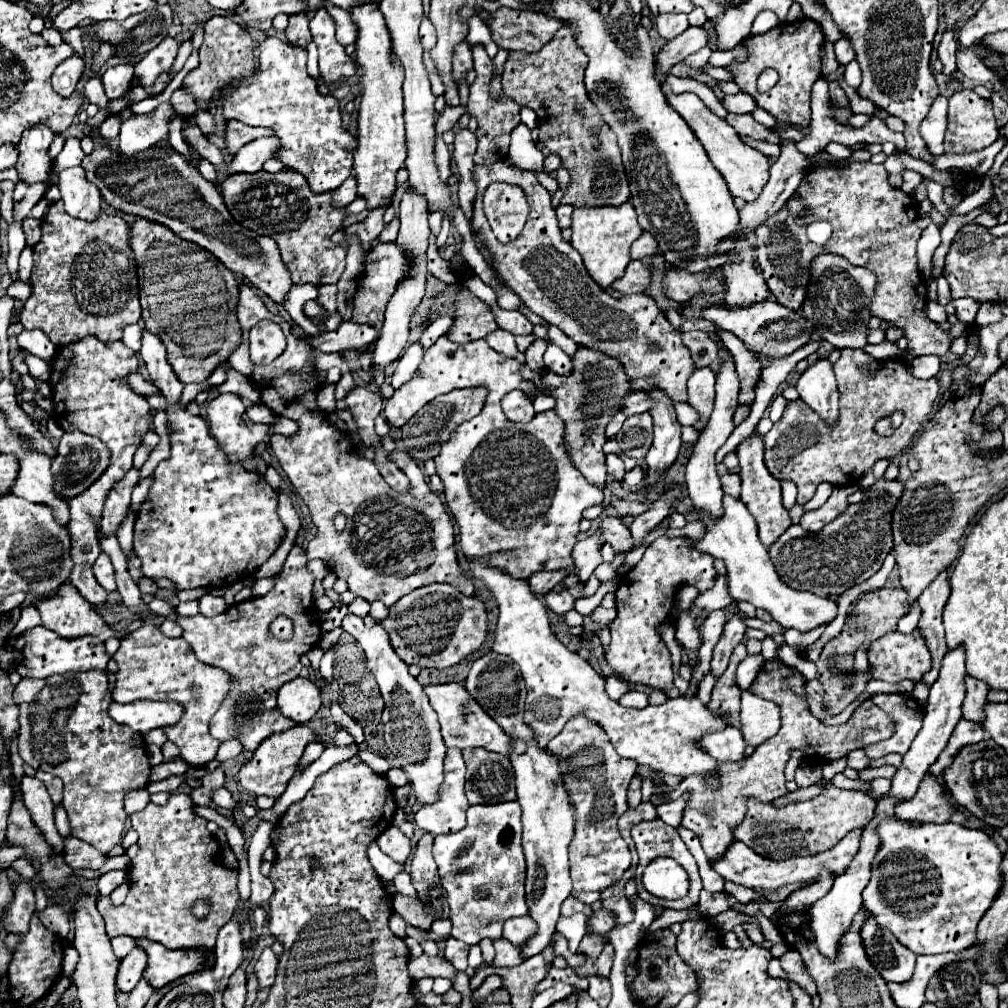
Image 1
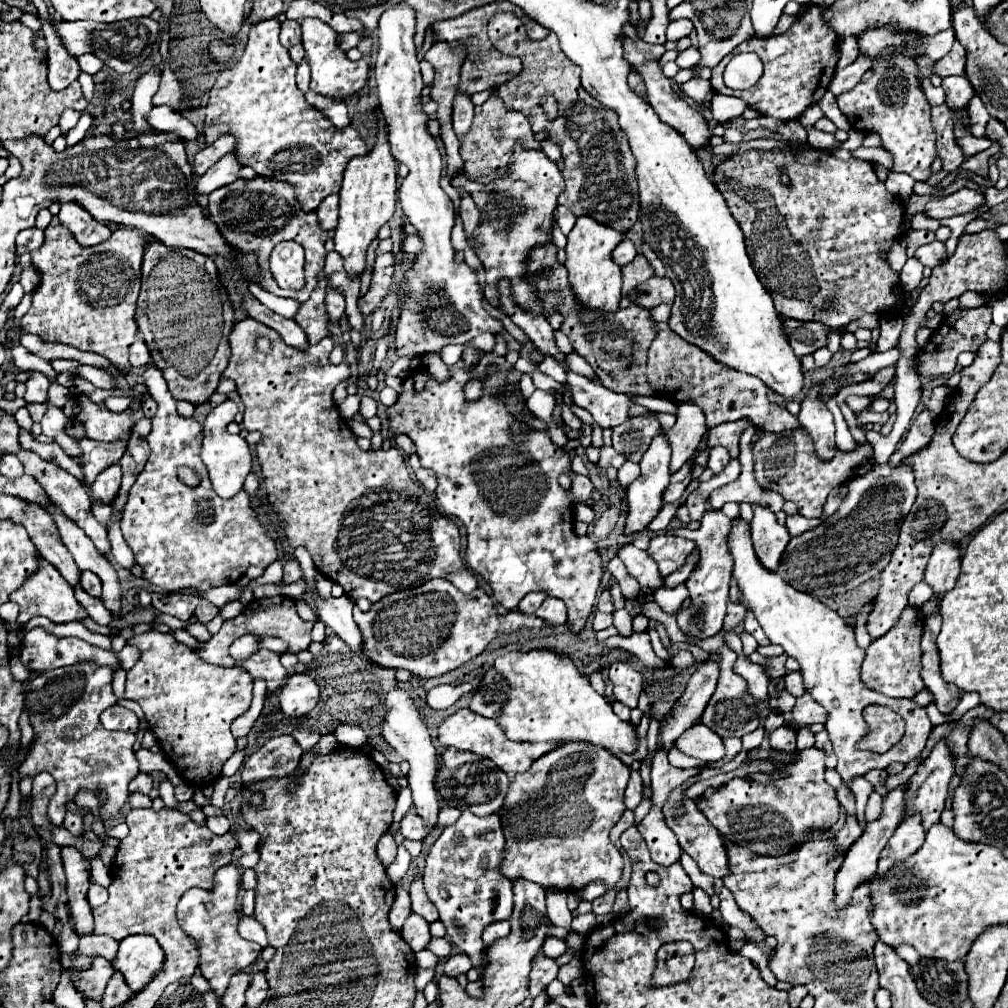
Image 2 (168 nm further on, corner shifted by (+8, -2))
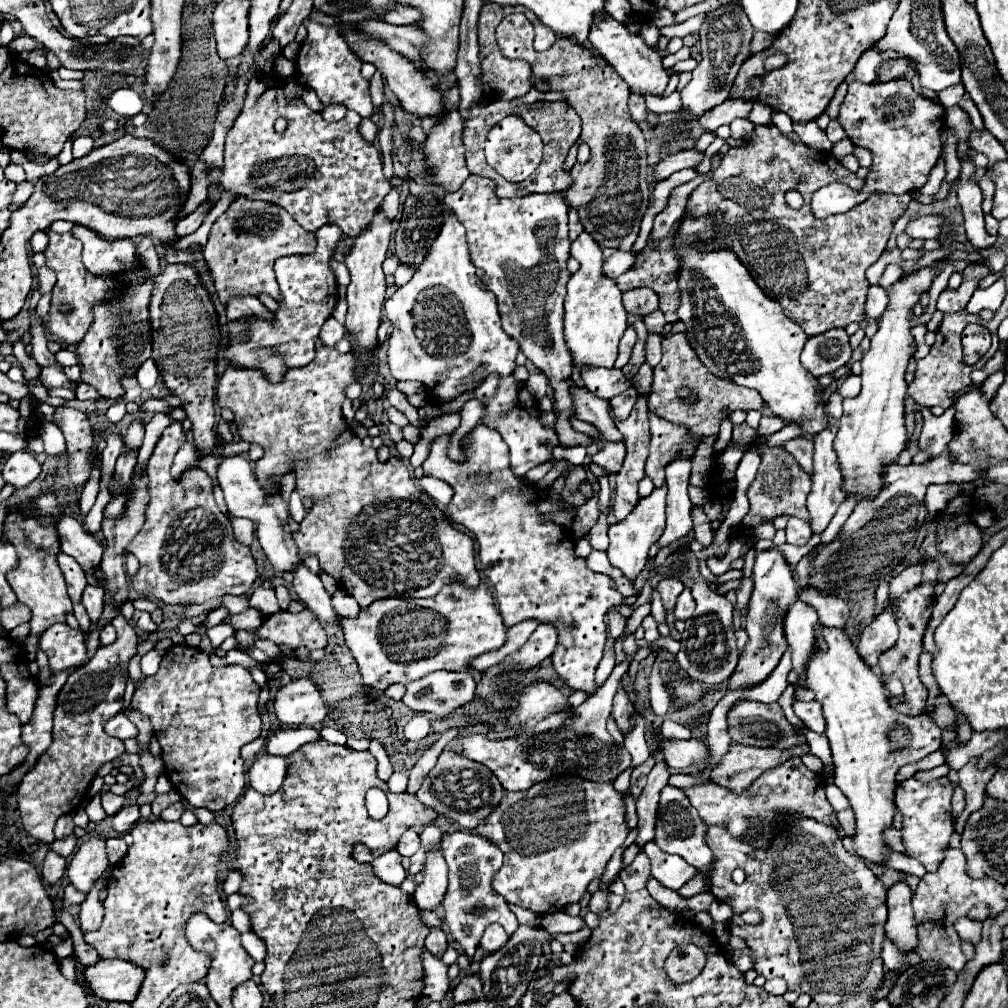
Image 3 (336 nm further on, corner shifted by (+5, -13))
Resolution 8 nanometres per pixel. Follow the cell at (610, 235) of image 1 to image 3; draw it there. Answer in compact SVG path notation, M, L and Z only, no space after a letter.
M581 232L577 240L571 244L571 256L581 262L577 274L571 276L567 284L565 296L565 342L573 356L573 364L581 370L583 366L591 368L613 368L617 360L617 344L627 328L627 312L621 304L621 290L617 284L603 276L603 252L587 236Z

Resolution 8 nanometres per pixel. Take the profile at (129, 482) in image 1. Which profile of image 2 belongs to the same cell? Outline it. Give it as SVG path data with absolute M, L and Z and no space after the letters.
M112 465L104 469L104 473L100 473L92 483L92 493L102 505L112 505L112 501L116 499L120 491L120 477L120 465Z

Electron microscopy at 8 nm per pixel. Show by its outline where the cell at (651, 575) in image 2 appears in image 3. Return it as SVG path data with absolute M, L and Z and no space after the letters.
M663 578L659 582L659 592L661 592L661 598L663 598L663 606L666 609L666 616L670 615L671 610L675 608L677 604L677 598L679 594L683 592L683 582L681 580L675 580L675 578Z

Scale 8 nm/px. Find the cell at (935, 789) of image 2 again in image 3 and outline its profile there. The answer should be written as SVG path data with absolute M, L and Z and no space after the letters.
M909 778L897 786L895 804L903 814L903 844L907 846L907 854L923 862L927 872L935 872L943 862L943 854L949 846L953 834L951 822L951 796L953 784L949 778L939 778L929 784L915 784L915 778Z

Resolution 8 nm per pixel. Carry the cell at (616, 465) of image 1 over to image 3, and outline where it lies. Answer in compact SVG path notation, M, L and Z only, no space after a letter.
M607 442L607 446L593 456L593 464L609 472L619 472L623 460L625 460L625 444L613 444L613 442Z

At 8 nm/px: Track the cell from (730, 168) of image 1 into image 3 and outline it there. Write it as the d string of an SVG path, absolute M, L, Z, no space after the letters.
M597 14L593 24L591 24L591 30L589 30L589 42L613 66L613 70L629 84L631 90L635 90L635 92L651 92L655 96L663 94L663 90L665 90L665 86L669 82L669 74L661 66L661 58L659 58L657 50L651 50L641 36L631 34L615 18Z

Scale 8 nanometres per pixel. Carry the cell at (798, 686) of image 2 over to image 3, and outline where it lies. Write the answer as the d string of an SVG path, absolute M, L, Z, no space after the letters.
M795 700L793 710L809 730L813 730L817 734L825 734L825 718L823 718L821 704L817 700L811 700L811 702Z

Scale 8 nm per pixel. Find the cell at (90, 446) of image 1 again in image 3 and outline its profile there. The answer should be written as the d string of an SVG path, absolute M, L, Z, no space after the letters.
M135 418L127 430L125 436L125 446L129 448L141 448L143 444L143 436L145 436L145 422L141 418Z

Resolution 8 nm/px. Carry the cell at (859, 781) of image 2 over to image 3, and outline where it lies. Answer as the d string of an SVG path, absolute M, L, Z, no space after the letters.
M889 852L889 860L887 860L887 866L889 868L895 868L895 870L901 870L901 872L909 872L909 874L915 874L919 878L923 877L923 874L927 872L925 866L915 860L915 858L909 858L909 856L903 856L899 852Z

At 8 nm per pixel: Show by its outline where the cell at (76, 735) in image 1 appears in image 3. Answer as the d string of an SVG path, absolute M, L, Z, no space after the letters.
M121 612L113 620L113 626L117 630L117 640L105 648L99 648L99 652L95 652L87 664L69 676L63 692L59 692L59 704L55 708L53 722L53 744L41 754L31 772L23 776L17 790L23 828L45 844L55 840L55 820L67 812L73 812L85 800L85 792L95 778L95 770L125 752L123 742L109 738L103 732L103 726L109 718L121 712L123 692L129 676L127 664L137 654L137 634Z

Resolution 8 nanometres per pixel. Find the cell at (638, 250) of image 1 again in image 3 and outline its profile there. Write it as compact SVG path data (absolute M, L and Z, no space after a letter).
M613 252L605 262L603 262L603 274L611 280L619 278L621 274L625 274L631 266L635 264L635 256L631 252Z

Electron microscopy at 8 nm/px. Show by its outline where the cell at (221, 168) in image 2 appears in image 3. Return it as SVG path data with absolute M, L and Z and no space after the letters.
M209 198L207 202L203 202L195 212L191 212L189 216L185 216L181 222L177 222L177 226L175 226L175 236L177 238L183 238L183 236L187 236L187 234L193 234L199 226L201 226L201 222L203 222L203 216L207 214L207 210L213 206L213 200Z

